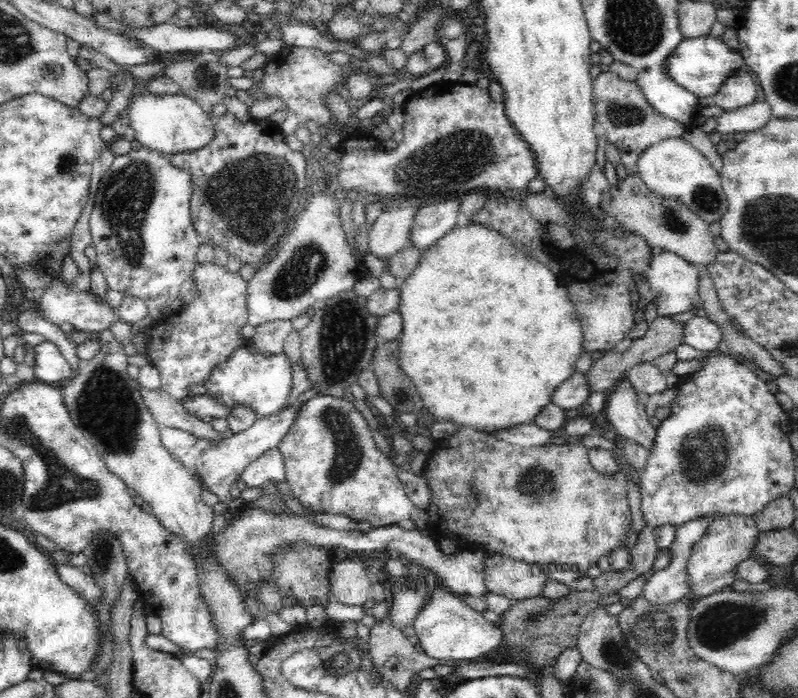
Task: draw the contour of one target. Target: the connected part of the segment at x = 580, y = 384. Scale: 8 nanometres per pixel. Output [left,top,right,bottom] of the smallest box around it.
[551,371,591,410]

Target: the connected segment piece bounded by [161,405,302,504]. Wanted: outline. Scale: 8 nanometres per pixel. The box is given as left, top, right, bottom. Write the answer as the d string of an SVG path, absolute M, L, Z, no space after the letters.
M282 408L277 414L257 418L252 426L245 431L232 435L227 439L209 441L196 436L184 429L161 427L161 443L172 457L179 460L192 472L199 475L204 488L210 489L219 498L219 502L232 502L230 486L237 481L242 471L262 456L266 450L274 448L284 438L300 408Z

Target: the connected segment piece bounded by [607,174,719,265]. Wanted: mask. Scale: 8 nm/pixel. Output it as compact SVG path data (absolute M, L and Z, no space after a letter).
M630 174L624 182L618 184L618 190L612 190L612 200L608 198L607 214L614 216L624 228L639 233L652 247L660 246L664 251L674 252L691 264L712 264L719 253L709 223L682 202L652 192L639 174Z

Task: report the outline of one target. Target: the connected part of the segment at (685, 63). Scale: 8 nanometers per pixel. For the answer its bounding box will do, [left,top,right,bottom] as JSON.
[668,36,748,98]

